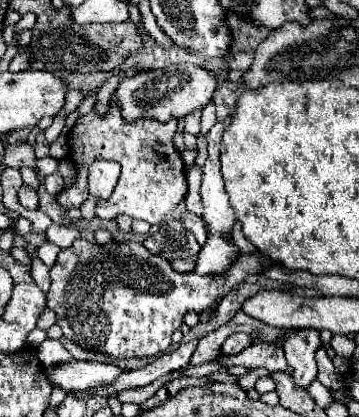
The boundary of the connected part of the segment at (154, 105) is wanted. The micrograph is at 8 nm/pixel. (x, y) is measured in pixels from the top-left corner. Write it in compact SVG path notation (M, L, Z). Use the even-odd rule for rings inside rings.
M185 63L185 65L169 65L157 71L149 69L149 71L123 79L115 91L115 99L121 105L121 113L129 121L141 119L141 117L169 121L169 117L179 119L195 109L203 109L211 101L217 87L219 87L219 81L213 71L207 71L199 65Z

